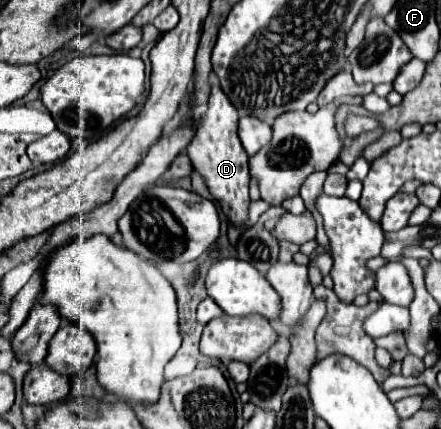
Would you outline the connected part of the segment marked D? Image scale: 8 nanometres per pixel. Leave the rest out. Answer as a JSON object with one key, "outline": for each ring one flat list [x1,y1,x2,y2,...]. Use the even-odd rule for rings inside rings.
{"outline":[[213,87,209,97,209,109,201,117,197,133,193,141,187,147,187,155,191,157,191,163,195,171,201,173,205,179,205,185,213,199,221,205,221,211,227,215,231,225,245,225,247,211,249,211,249,157,245,149,241,147,241,141,237,137,237,111,221,91,221,87]]}

